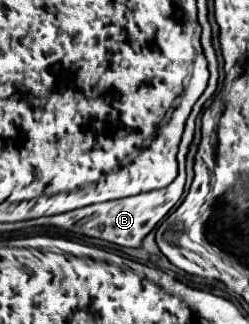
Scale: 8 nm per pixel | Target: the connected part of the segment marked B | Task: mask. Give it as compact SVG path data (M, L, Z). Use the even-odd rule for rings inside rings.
M207 90L199 102L195 104L191 116L187 118L185 124L185 134L181 138L181 146L179 146L179 154L177 154L177 162L179 162L179 174L177 178L165 186L165 190L153 190L149 194L137 194L137 196L129 196L129 198L121 198L121 200L111 200L111 202L101 202L97 206L85 206L79 210L71 210L65 214L55 214L55 216L45 216L39 218L37 224L39 226L57 226L75 234L85 234L91 238L101 238L119 246L129 246L129 248L139 248L143 238L179 204L181 196L183 196L183 188L185 188L185 156L189 152L189 146L193 142L193 132L195 132L195 118L201 112L205 100L213 94L213 90Z

